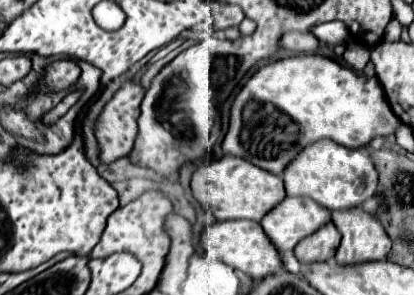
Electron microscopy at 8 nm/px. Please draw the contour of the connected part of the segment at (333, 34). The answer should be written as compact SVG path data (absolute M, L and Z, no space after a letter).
M340 21L316 25L316 27L312 29L312 33L314 33L322 43L330 43L330 45L338 45L338 43L354 43L354 39L348 35L350 31L346 31L346 25L340 23Z

